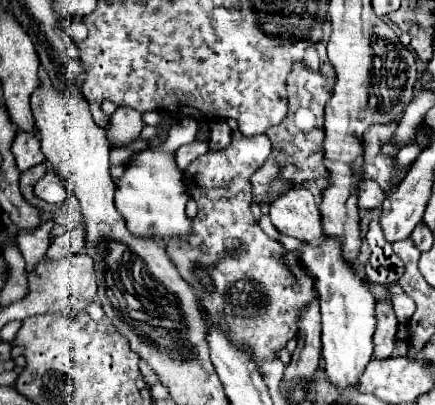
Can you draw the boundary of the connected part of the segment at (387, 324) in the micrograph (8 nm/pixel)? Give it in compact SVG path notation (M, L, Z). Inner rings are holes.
M392 294L376 300L376 334L374 334L374 358L390 358L394 352L394 340L398 332L398 318L392 308Z

